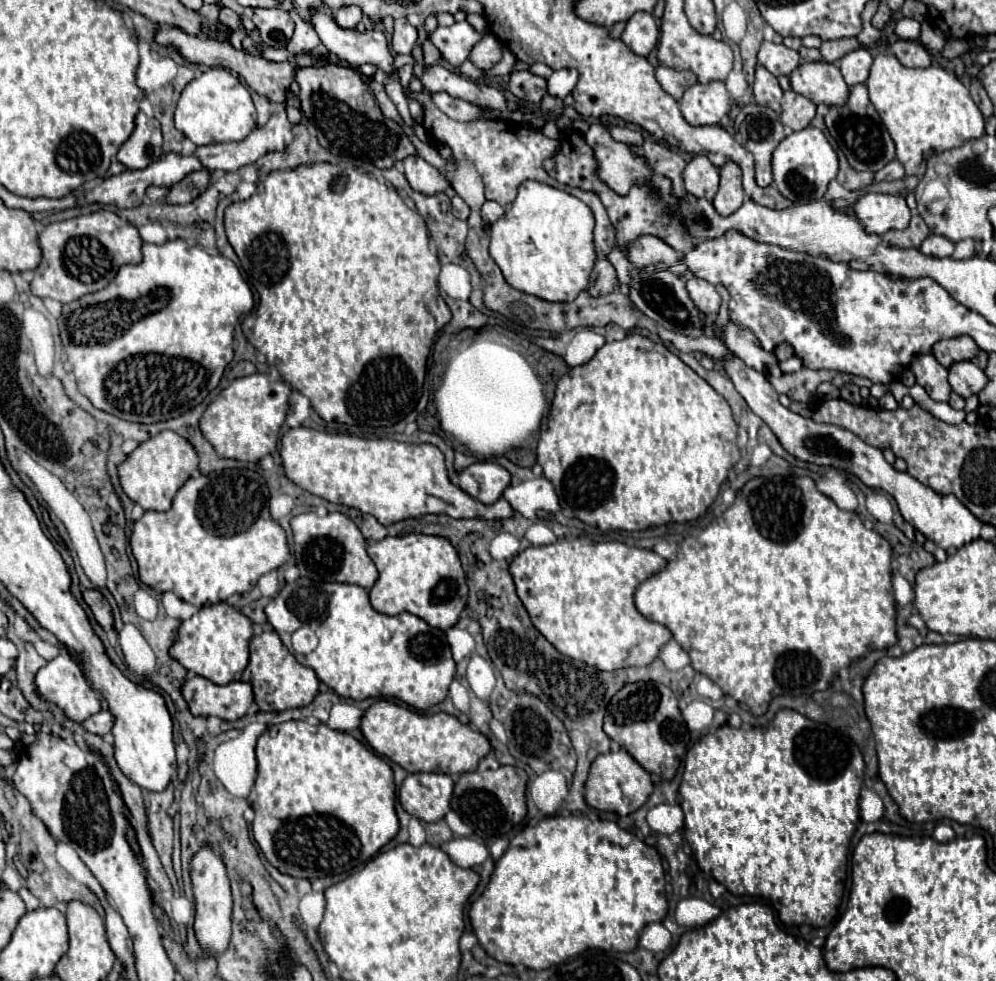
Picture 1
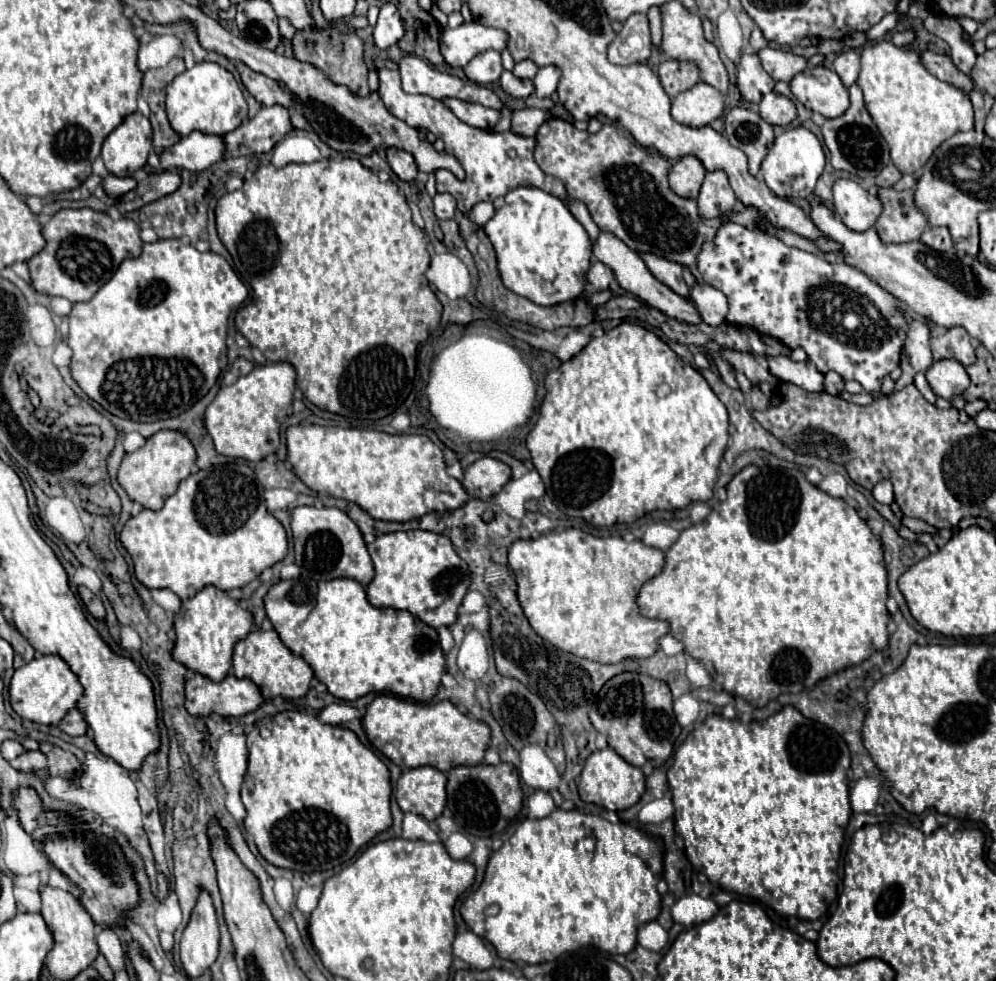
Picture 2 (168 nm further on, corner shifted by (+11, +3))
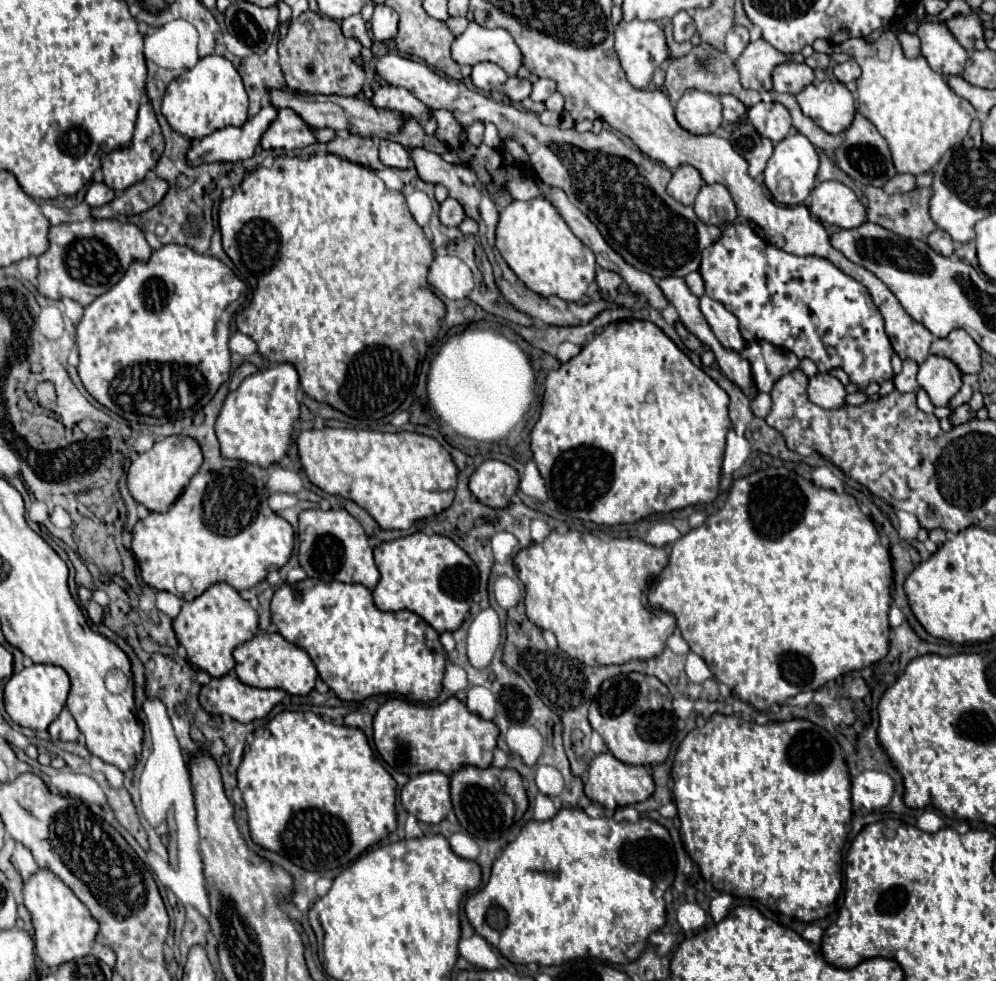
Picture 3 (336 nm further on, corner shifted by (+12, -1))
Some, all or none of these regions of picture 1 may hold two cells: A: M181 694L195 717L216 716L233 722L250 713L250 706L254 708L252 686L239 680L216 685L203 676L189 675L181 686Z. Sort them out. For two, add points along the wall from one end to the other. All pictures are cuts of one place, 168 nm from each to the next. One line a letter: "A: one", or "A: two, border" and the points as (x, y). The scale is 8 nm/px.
A: one

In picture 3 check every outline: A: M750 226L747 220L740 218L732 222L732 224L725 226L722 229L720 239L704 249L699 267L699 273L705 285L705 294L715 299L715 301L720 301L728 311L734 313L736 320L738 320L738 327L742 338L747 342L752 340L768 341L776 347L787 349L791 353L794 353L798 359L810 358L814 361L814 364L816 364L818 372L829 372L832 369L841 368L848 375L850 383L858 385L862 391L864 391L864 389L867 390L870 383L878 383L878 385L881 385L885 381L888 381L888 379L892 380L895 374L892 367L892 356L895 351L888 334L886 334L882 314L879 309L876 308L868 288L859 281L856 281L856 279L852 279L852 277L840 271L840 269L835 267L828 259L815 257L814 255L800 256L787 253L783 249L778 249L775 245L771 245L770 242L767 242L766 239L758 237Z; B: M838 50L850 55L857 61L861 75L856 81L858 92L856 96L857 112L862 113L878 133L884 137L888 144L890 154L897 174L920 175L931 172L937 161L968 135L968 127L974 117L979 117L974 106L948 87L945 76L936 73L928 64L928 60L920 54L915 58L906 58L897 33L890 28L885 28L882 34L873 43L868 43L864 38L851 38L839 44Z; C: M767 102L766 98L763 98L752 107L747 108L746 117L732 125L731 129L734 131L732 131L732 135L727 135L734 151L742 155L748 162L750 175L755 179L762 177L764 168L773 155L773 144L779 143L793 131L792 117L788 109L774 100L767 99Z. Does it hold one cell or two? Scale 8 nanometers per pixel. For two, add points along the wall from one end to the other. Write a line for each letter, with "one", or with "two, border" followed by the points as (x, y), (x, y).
A: one
B: one
C: two, border (745, 118), (758, 131), (772, 144)

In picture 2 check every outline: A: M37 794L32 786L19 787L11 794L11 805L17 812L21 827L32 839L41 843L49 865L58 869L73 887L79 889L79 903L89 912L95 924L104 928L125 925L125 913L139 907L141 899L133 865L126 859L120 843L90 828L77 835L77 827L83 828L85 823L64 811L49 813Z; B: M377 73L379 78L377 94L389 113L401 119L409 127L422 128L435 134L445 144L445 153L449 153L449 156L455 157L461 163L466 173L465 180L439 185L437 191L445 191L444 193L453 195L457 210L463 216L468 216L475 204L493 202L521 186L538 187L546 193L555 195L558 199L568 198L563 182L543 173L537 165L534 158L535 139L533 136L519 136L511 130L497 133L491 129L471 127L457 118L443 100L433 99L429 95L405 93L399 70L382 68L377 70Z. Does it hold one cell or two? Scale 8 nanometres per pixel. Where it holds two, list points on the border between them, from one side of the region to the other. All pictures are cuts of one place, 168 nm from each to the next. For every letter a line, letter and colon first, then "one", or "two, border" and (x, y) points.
A: one
B: one

